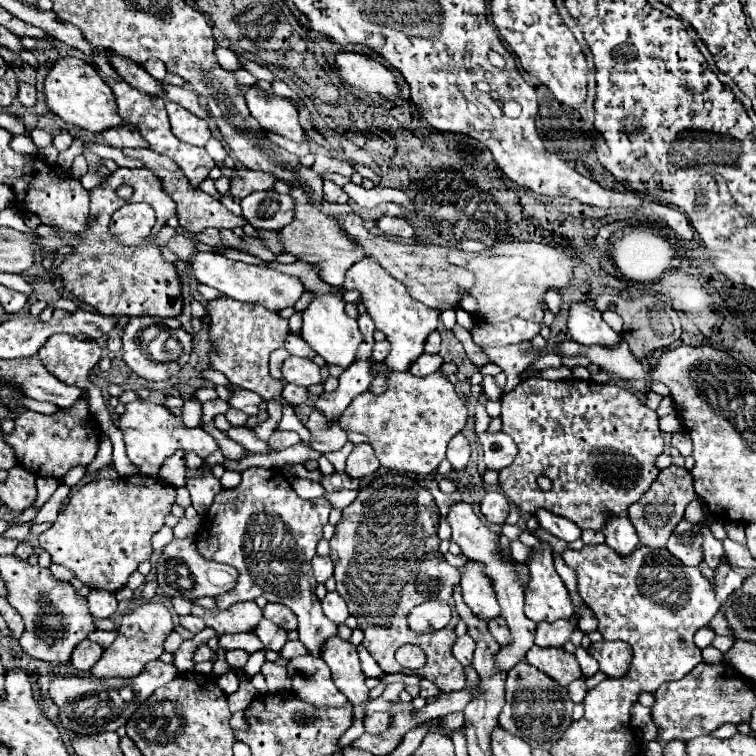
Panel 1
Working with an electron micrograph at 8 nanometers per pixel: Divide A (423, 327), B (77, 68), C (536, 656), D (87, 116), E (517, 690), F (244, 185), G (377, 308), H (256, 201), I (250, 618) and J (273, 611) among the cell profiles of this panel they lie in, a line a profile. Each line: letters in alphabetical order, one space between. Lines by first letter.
A G
B D
C
E
F
H
I
J

